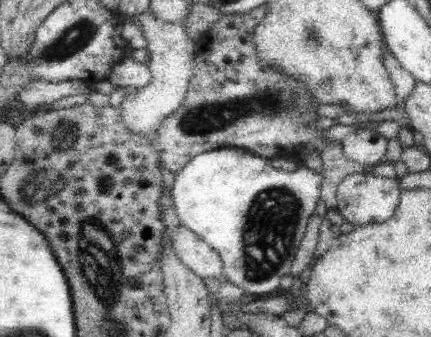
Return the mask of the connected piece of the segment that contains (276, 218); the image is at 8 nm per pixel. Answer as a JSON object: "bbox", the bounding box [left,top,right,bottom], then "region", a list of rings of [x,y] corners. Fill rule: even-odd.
{"bbox":[171,147,321,296],"region":[[[230,147],[198,153],[174,175],[171,192],[181,225],[220,255],[226,280],[242,287],[250,296],[280,288],[280,278],[291,274],[290,268],[308,220],[321,200],[321,174],[301,165],[294,172],[276,170],[270,159],[243,148]]]}

